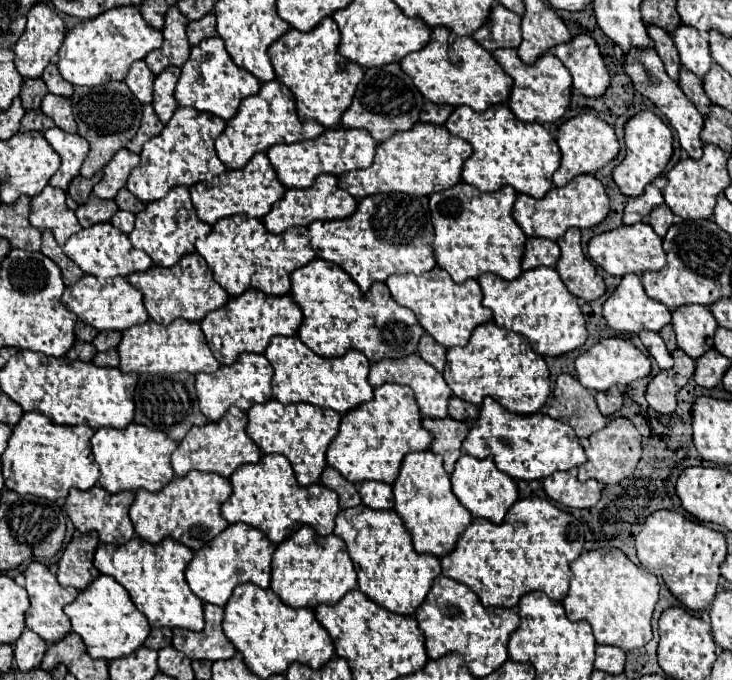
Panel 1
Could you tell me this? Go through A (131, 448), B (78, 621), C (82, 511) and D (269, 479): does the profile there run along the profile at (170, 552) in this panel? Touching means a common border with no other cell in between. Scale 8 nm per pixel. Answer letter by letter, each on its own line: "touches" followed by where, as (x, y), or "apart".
A: apart
B: touches (129, 596)
C: touches (119, 543)
D: apart

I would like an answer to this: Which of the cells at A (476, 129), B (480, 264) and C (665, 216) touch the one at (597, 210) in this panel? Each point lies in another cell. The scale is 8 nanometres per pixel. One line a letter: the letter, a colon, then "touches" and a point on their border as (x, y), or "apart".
A: touches (533, 196)
B: touches (514, 219)
C: apart

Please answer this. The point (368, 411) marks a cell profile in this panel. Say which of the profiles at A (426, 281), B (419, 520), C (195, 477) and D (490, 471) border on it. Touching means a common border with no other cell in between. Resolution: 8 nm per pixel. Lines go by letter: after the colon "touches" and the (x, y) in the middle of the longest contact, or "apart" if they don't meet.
A: apart
B: touches (404, 457)
C: apart
D: apart

